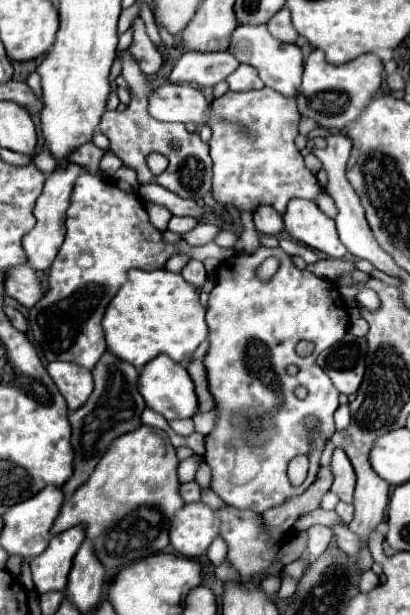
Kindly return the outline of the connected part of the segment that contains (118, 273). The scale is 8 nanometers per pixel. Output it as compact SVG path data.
M81 174L75 182L73 194L71 194L71 206L67 210L67 234L65 242L55 258L55 262L49 268L49 292L39 300L31 310L29 310L29 328L33 332L35 342L41 346L47 362L73 362L85 370L93 370L95 364L99 362L101 354L105 352L105 340L103 340L103 328L101 328L101 318L119 290L119 284L127 280L127 272L131 268L163 268L163 262L169 260L175 252L185 252L195 260L205 260L205 258L217 258L219 262L225 262L227 258L235 256L233 250L219 248L217 244L205 244L201 248L191 248L185 242L179 244L165 244L163 236L159 230L155 230L149 222L149 216L141 204L141 198L137 194L125 194L121 192L111 180L103 180L91 174Z

